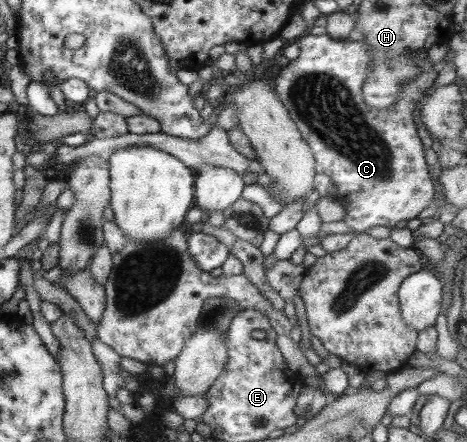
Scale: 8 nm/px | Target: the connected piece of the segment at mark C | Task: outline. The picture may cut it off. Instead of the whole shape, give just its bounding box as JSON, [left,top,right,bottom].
[273,32,437,234]

